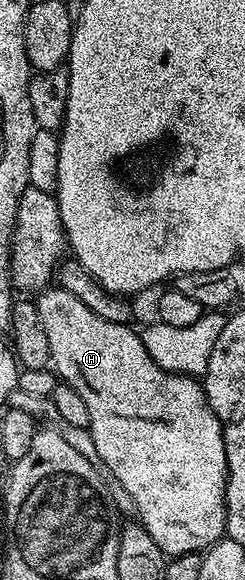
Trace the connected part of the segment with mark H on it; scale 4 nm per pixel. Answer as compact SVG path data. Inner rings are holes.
M50 285L45 288L44 291L40 292L36 296L35 302L37 304L37 308L39 309L39 317L43 321L43 333L47 333L47 345L51 345L51 353L53 354L53 358L51 360L52 370L57 370L62 380L71 385L71 389L75 389L75 393L79 393L79 397L83 397L83 402L87 405L87 413L89 414L89 425L87 428L87 434L93 438L93 451L92 454L96 456L99 460L101 458L100 466L104 468L106 472L110 471L111 474L117 478L117 487L122 491L126 491L129 494L129 503L132 506L137 506L137 513L139 516L139 522L142 527L147 529L147 533L151 533L151 537L153 538L158 545L160 545L162 552L166 556L172 557L174 555L192 555L194 553L204 552L206 549L213 546L213 544L219 542L219 540L225 535L225 482L227 481L227 477L229 476L229 470L227 469L227 453L225 452L225 446L223 445L223 429L221 428L221 422L219 421L219 417L215 417L215 413L209 408L209 402L207 401L207 397L205 396L204 386L194 376L191 375L176 375L175 373L171 373L170 371L164 371L162 367L159 365L155 365L155 361L151 357L151 353L147 353L147 349L143 345L143 341L141 340L140 334L135 330L132 331L132 326L116 323L115 321L107 321L103 317L99 317L99 313L91 313L91 309L87 309L87 305L83 305L83 301L79 301L79 297L74 297L73 294L67 293L67 289L63 289L62 287L56 285Z

